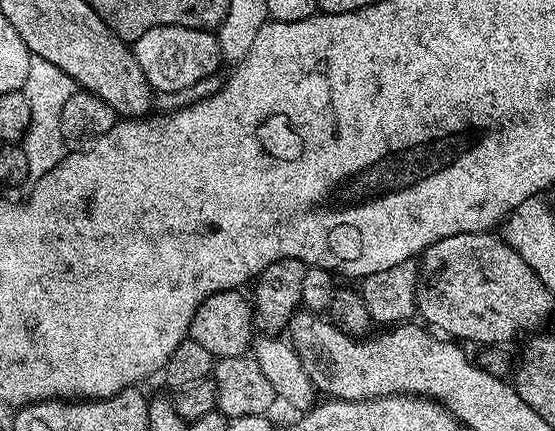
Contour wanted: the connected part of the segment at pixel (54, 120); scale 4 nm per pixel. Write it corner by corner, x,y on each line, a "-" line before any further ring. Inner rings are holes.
33,56
29,61
27,82
23,89
27,102
31,102
31,126
27,126
27,134
20,140
23,154
27,154
27,170
29,180
36,182
43,174
51,174
59,162
67,155
67,141
63,134
61,119
63,106
67,106
67,98
75,91
73,80
59,66
51,66
43,58

